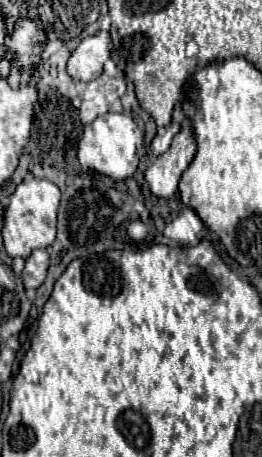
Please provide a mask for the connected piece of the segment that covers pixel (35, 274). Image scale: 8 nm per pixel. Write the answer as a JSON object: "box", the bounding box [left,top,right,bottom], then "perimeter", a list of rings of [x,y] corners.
{"box":[22,249,50,289],"perimeter":[[[36,249],[32,255],[26,259],[24,271],[22,271],[22,281],[26,289],[38,289],[44,279],[46,279],[46,269],[50,265],[50,257],[46,249]]]}

